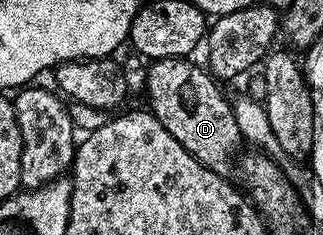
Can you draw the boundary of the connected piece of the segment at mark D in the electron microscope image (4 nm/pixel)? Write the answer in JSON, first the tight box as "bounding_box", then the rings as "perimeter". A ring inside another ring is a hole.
{"bounding_box":[146,57,243,178],"perimeter":[[[185,57],[150,61],[146,69],[146,97],[150,100],[149,112],[154,118],[208,171],[229,178],[235,172],[238,144],[243,144],[241,131],[231,100],[222,94],[223,86],[201,64],[193,65]]]}

